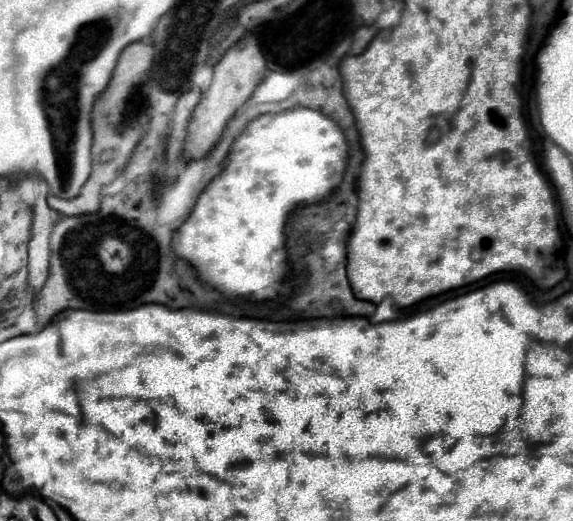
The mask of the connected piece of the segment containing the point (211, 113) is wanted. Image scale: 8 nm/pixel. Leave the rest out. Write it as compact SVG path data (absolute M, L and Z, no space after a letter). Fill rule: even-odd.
M244 35L234 47L230 47L224 57L214 65L214 77L210 87L204 91L202 101L192 113L190 125L188 125L188 137L186 137L186 159L200 159L204 157L214 143L220 139L222 129L226 121L234 115L234 111L244 105L254 89L260 85L266 73L266 57L262 53L262 47L258 45L258 37L254 35Z

